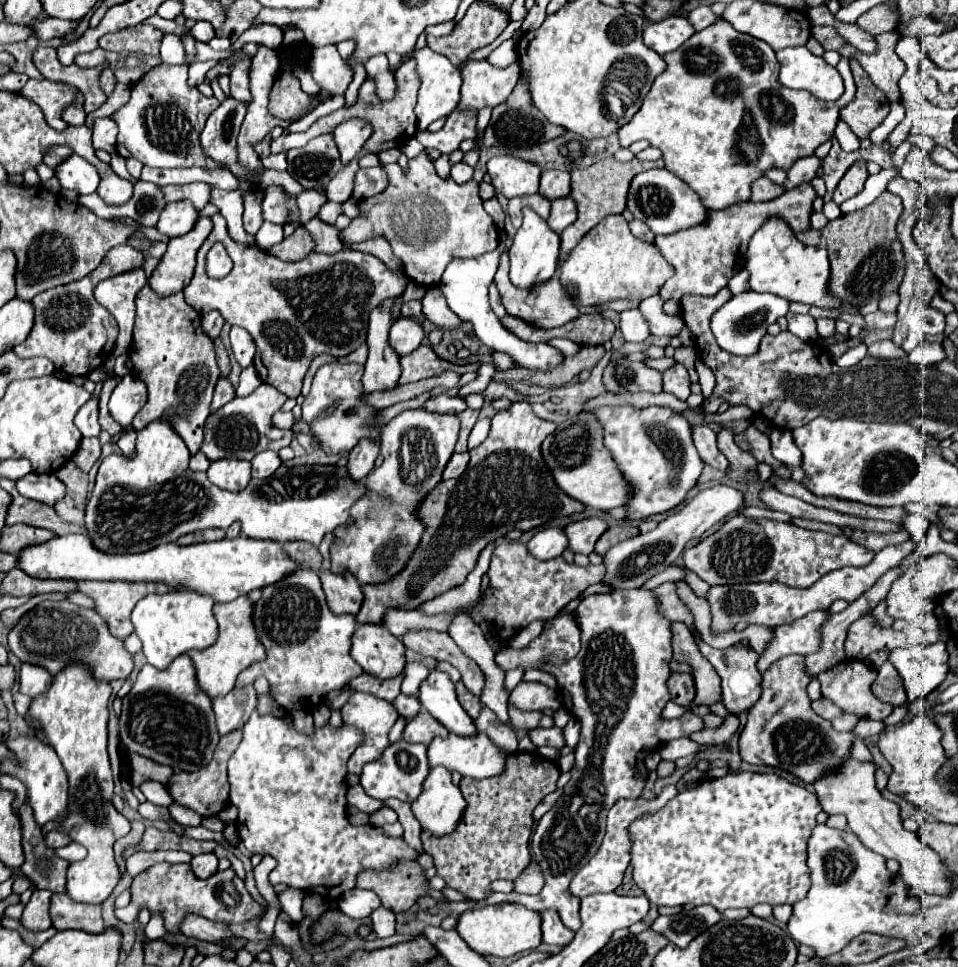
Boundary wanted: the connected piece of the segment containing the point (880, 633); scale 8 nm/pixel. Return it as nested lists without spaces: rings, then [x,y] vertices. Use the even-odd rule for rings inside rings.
[[[870,613],[863,616],[860,622],[852,624],[846,642],[846,658],[864,660],[876,650],[892,650],[898,646],[906,646],[904,632],[896,632],[892,628],[878,628]]]

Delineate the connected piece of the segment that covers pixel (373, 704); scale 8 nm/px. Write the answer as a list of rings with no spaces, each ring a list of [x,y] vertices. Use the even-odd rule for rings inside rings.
[[[362,694],[360,703],[351,698],[340,712],[344,724],[354,726],[362,734],[362,742],[348,760],[348,772],[360,774],[362,766],[376,760],[388,746],[388,732],[396,722],[398,712],[392,702],[384,702],[370,694]]]

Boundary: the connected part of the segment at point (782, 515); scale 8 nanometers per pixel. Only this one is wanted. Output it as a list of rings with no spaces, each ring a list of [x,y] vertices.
[[[747,507],[739,510],[739,514],[747,518],[768,518],[772,520],[790,522],[792,516],[785,512],[774,511],[767,508],[761,507]]]

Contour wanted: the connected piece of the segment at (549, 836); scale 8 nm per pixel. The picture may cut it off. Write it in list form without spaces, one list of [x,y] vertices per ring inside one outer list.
[[[616,590],[610,594],[590,594],[582,600],[582,604],[576,608],[576,618],[580,622],[582,630],[582,650],[576,658],[564,662],[562,666],[542,666],[542,670],[550,672],[558,680],[558,688],[564,698],[564,708],[578,718],[580,722],[580,740],[576,746],[576,762],[570,770],[570,782],[564,786],[562,796],[554,804],[554,808],[542,816],[538,822],[534,834],[532,834],[532,854],[534,862],[542,868],[544,886],[538,894],[500,894],[492,892],[484,900],[468,900],[472,904],[472,910],[484,908],[488,904],[502,904],[502,902],[516,902],[530,910],[548,910],[556,908],[560,912],[562,922],[570,930],[580,928],[580,898],[576,898],[568,886],[572,878],[576,876],[576,870],[580,870],[588,860],[596,854],[596,850],[602,844],[604,832],[606,832],[606,816],[608,810],[618,802],[620,798],[636,798],[642,794],[644,782],[636,776],[636,754],[646,750],[654,752],[664,742],[690,736],[692,732],[704,730],[704,722],[700,716],[686,712],[680,718],[666,720],[662,718],[662,708],[670,700],[666,680],[670,674],[670,660],[672,660],[672,634],[670,634],[670,620],[658,614],[656,600],[650,590]]]

